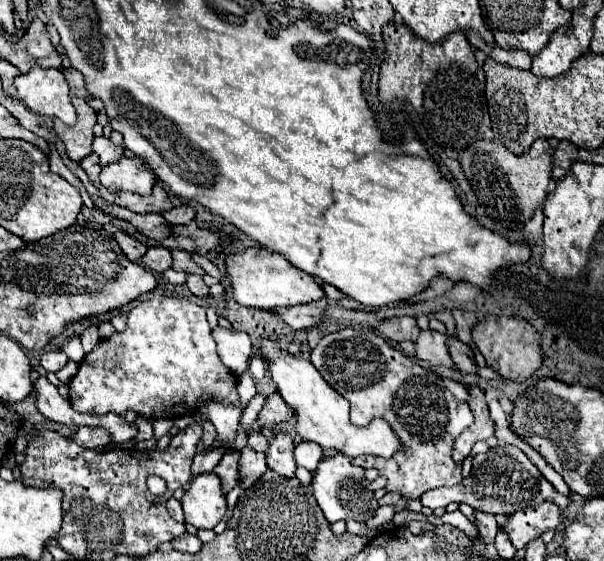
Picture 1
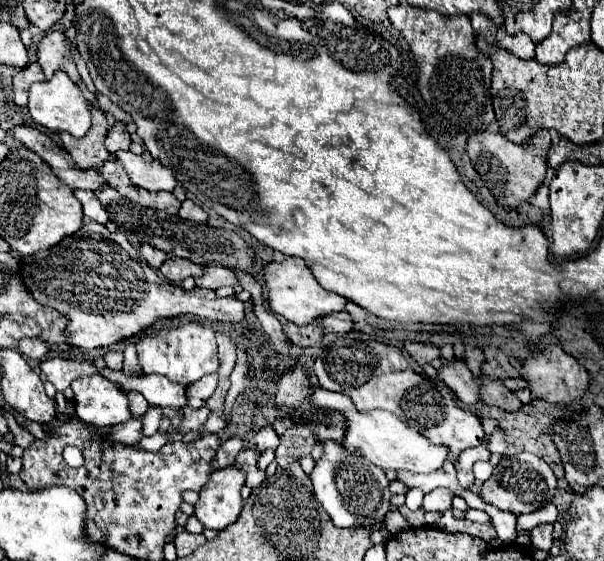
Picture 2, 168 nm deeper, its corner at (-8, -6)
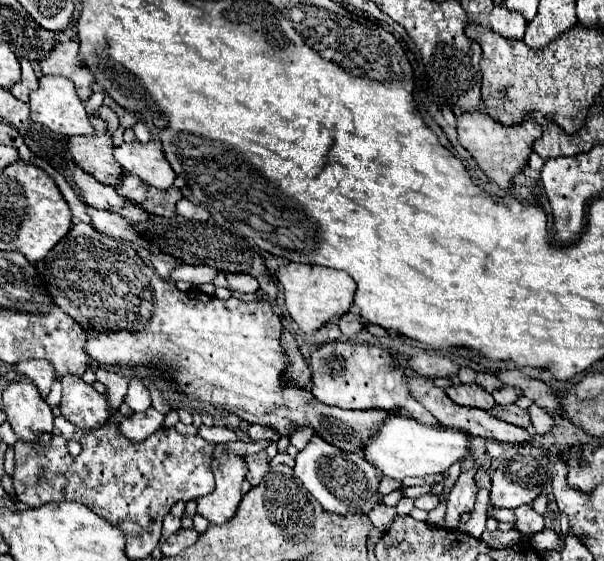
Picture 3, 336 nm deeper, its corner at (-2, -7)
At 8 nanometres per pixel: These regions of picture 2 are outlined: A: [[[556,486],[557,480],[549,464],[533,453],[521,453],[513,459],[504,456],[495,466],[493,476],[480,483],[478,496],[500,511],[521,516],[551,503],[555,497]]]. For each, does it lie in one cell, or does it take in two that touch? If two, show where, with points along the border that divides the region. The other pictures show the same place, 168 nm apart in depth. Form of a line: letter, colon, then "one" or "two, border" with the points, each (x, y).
A: one

